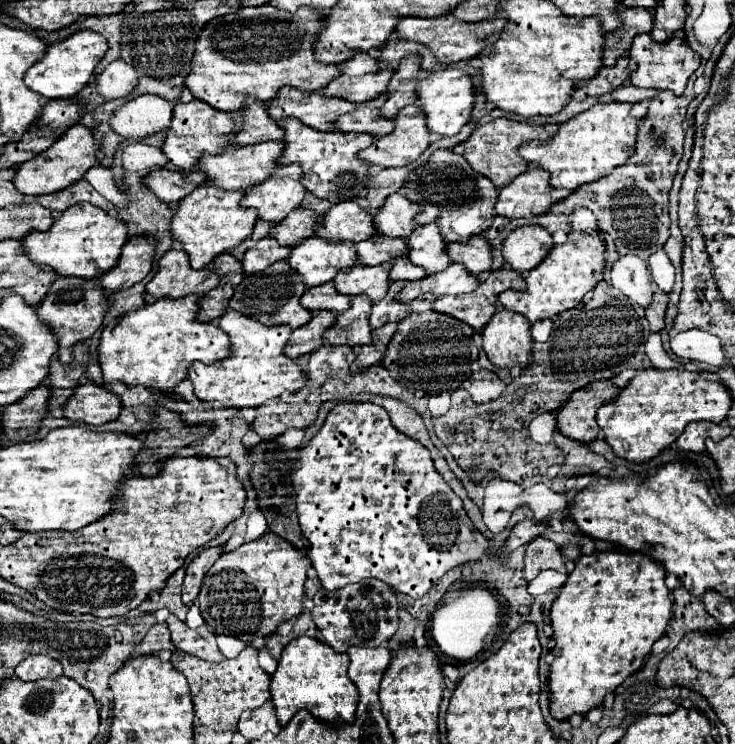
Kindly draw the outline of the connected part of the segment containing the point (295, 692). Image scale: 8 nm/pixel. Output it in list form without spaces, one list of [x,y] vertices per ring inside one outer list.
[[[299,636],[297,640],[291,640],[281,652],[281,660],[277,664],[275,674],[271,676],[269,686],[271,702],[277,710],[281,726],[285,726],[299,708],[309,708],[309,712],[319,720],[353,722],[359,692],[347,676],[347,666],[349,666],[347,654],[337,654],[327,644],[315,638]]]

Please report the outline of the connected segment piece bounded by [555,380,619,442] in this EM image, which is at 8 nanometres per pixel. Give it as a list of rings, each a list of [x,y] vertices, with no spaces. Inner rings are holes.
[[[595,380],[593,386],[575,390],[555,414],[559,432],[579,442],[595,440],[599,436],[595,414],[599,406],[613,400],[617,392],[619,388],[611,380]]]

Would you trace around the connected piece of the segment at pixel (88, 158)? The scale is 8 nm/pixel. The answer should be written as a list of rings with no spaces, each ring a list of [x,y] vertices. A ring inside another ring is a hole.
[[[75,124],[63,136],[59,136],[59,140],[55,140],[45,152],[37,154],[33,160],[27,160],[25,164],[17,164],[15,178],[11,182],[23,194],[37,196],[37,194],[59,192],[59,190],[71,186],[73,182],[81,180],[83,174],[91,166],[97,164],[95,144],[97,144],[97,140],[93,138],[93,132],[81,124]]]

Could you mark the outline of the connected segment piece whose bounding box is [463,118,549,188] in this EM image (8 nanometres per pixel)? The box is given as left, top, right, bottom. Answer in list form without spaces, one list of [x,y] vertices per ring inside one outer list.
[[[495,118],[489,124],[475,126],[471,136],[465,140],[465,154],[463,156],[477,174],[487,176],[497,188],[503,188],[517,174],[527,170],[525,160],[517,154],[517,146],[521,146],[521,144],[525,144],[529,140],[545,140],[545,138],[549,138],[549,132],[545,130],[545,126],[507,120],[507,118]]]

